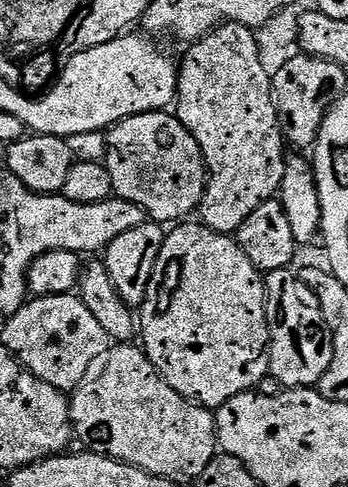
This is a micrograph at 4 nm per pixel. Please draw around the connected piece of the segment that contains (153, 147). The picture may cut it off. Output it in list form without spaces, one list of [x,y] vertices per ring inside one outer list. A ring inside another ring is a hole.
[[[171,112],[135,114],[111,127],[106,135],[107,153],[105,165],[111,177],[114,197],[124,198],[147,213],[148,219],[160,224],[179,224],[196,213],[207,187],[207,165],[197,140]]]

